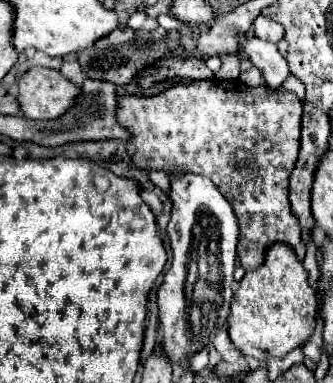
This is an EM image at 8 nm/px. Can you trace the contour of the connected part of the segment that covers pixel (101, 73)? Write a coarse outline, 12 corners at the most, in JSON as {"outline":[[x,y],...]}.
{"outline":[[131,30],[79,52],[87,78],[131,84],[151,58],[181,48],[179,30]]}

